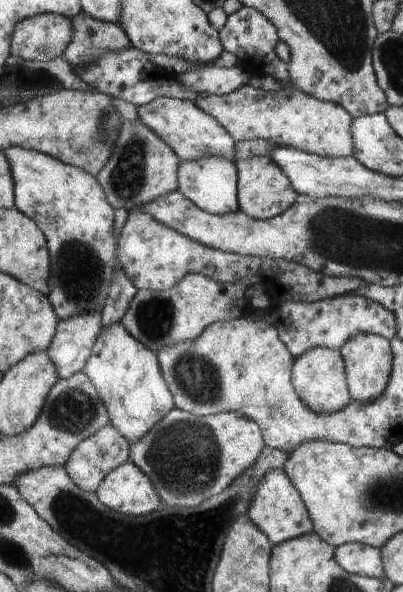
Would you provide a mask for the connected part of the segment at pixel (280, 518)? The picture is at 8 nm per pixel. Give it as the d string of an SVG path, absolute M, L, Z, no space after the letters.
M273 469L264 476L247 516L272 540L274 545L314 531L314 520L304 497L283 469Z

